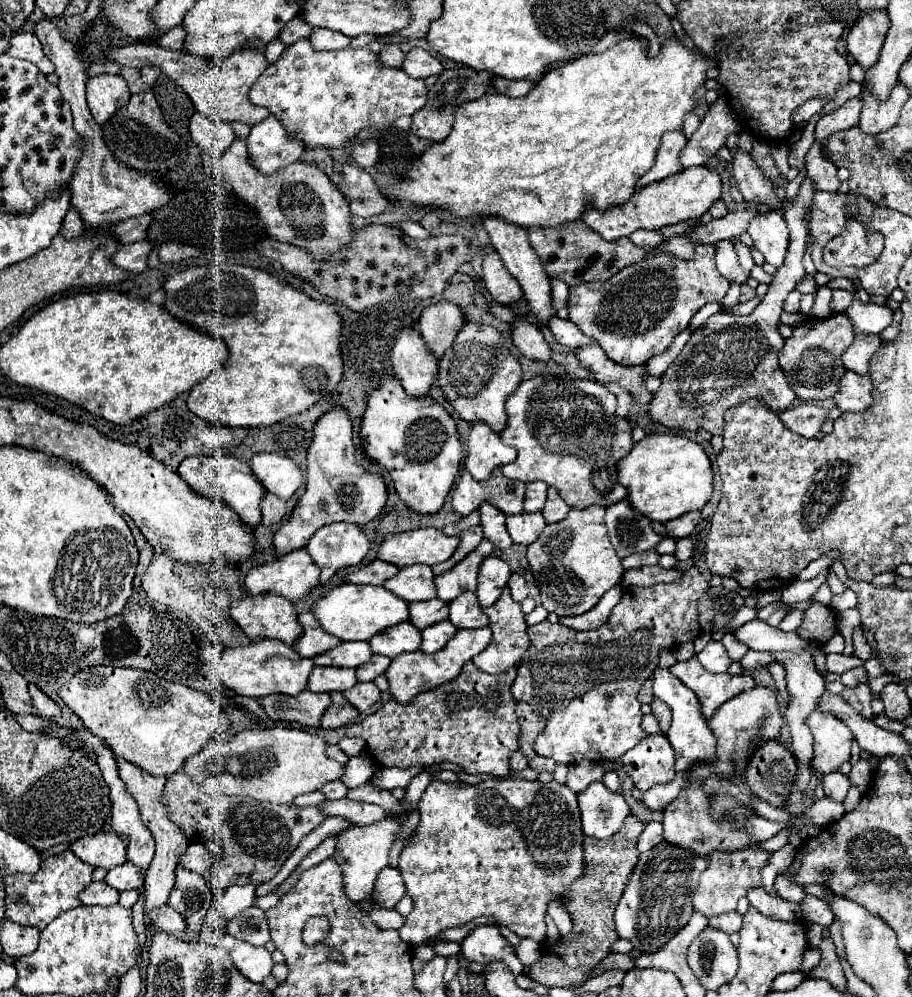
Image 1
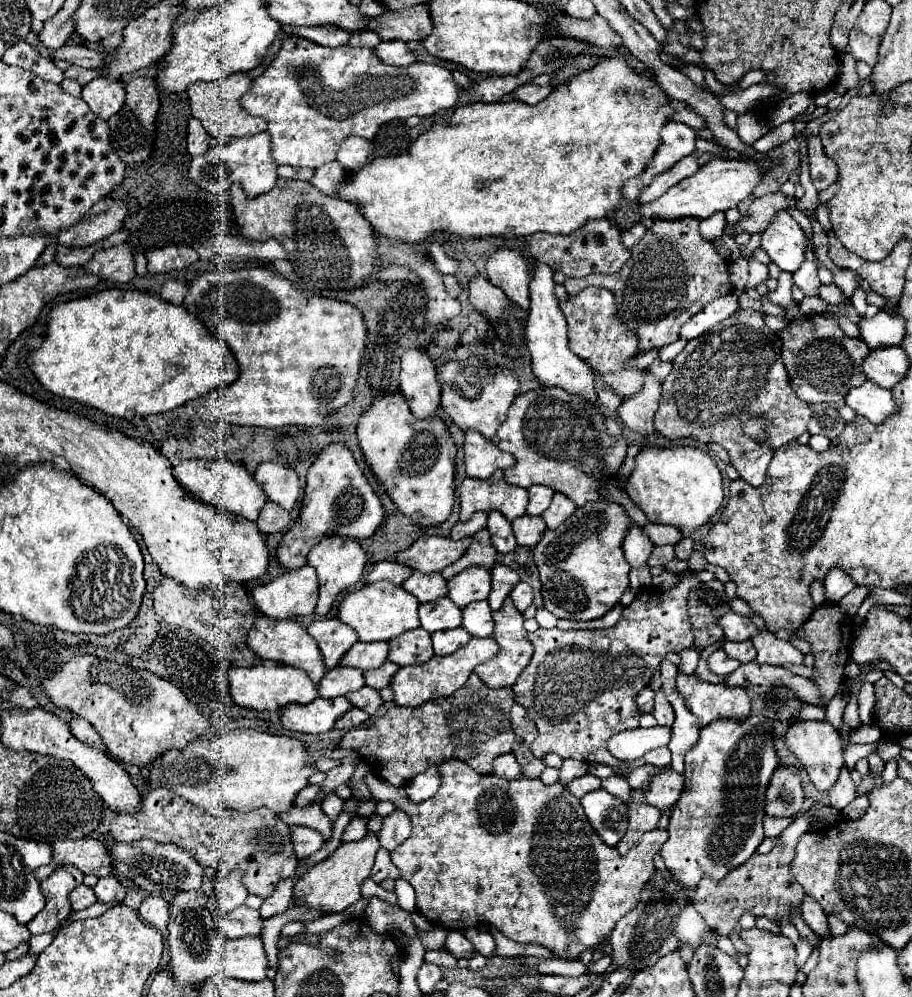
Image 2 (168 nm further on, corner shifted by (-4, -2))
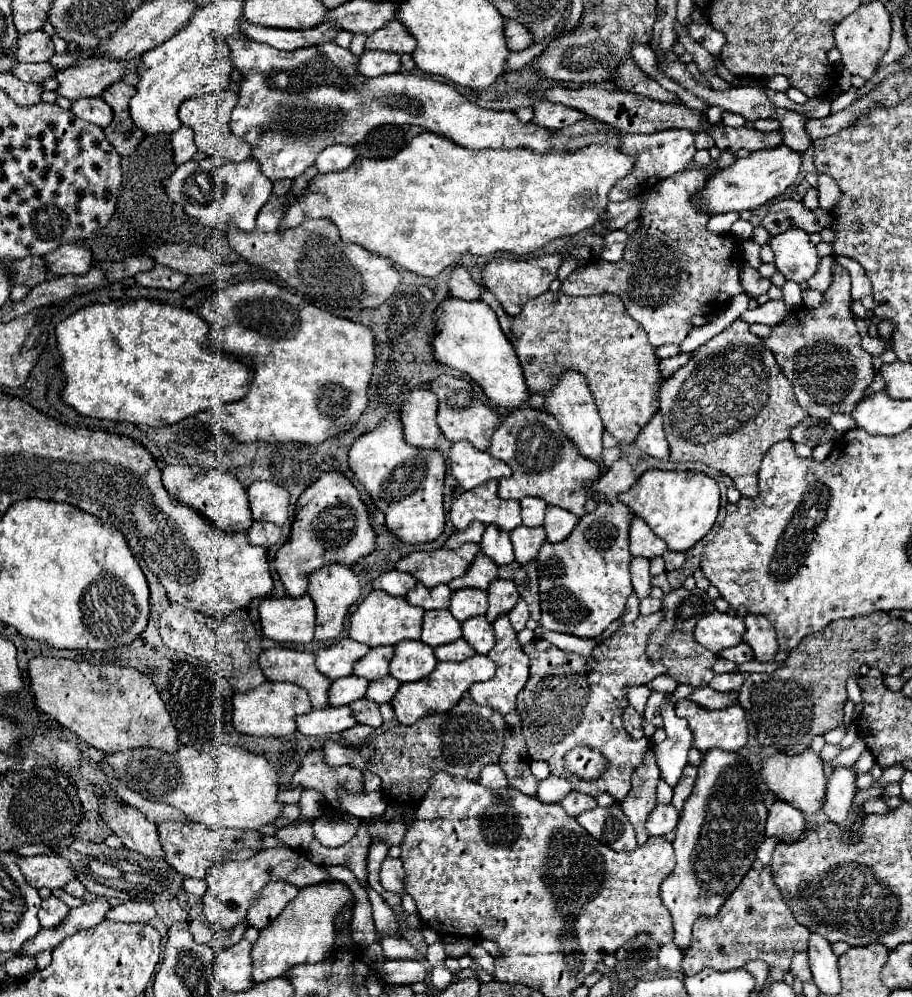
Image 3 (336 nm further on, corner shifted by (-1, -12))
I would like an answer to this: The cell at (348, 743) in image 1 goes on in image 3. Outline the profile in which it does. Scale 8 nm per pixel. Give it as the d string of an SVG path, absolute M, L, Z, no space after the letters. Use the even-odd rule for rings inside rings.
M294 821L282 829L278 829L274 833L274 837L278 841L282 841L284 845L288 845L290 849L308 849L310 841L314 839L312 837L312 823L300 823L300 821Z

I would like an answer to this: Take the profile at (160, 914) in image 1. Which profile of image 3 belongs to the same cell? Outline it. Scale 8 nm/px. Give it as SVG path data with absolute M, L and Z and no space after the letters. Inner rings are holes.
M126 901L110 907L110 913L106 913L106 919L118 921L118 923L148 923L154 917L156 917L156 911L146 901Z

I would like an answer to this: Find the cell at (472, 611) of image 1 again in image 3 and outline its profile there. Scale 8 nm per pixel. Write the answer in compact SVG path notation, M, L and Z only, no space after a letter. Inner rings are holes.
M484 615L470 617L468 621L464 621L462 631L464 631L464 639L476 649L476 653L488 655L488 651L494 647L494 641L496 641L494 631Z

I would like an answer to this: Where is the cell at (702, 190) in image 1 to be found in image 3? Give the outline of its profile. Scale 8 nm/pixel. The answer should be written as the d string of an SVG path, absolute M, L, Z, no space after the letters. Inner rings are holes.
M778 145L774 149L762 149L752 151L744 159L736 159L736 163L728 169L718 171L706 187L700 191L698 197L694 197L694 203L706 211L706 213L728 213L728 211L746 211L746 209L758 209L760 205L776 199L782 195L788 187L794 185L796 177L800 175L802 167L802 155L794 153L786 145Z

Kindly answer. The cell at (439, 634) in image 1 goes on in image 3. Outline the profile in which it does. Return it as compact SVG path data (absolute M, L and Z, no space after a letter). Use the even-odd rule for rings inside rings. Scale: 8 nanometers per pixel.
M456 639L454 643L440 645L434 649L434 653L438 661L466 661L468 657L476 655L476 651L464 639Z

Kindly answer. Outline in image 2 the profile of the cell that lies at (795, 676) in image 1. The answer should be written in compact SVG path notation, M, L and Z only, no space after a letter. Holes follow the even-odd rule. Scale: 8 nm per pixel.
M759 631L759 635L755 635L753 645L757 649L757 663L767 663L767 665L803 665L805 655L795 649L789 641L781 641L777 639L771 631Z

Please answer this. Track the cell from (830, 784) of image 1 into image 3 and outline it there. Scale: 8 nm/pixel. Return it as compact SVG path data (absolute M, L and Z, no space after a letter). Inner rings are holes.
M838 767L834 769L826 787L826 801L824 801L824 813L830 821L844 821L852 799L856 795L856 771L854 767Z

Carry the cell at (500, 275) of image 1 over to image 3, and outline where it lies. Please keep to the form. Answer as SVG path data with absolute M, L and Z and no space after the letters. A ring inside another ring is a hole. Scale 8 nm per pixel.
M560 253L542 255L542 257L526 257L526 259L508 259L508 257L492 259L482 269L482 285L488 287L496 295L496 299L500 301L502 309L508 315L516 317L516 315L520 315L526 301L530 301L549 290L552 281L558 277L560 263L562 263Z

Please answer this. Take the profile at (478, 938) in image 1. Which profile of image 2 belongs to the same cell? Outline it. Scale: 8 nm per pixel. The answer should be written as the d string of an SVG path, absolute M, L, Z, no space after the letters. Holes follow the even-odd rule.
M449 931L445 949L449 953L453 953L455 957L463 957L463 959L471 959L477 953L475 947L473 947L473 943L461 931Z

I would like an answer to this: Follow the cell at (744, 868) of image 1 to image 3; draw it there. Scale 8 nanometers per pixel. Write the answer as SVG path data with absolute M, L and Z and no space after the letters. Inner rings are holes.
M766 867L762 871L750 869L738 889L734 889L734 893L726 899L720 913L714 919L696 921L692 935L692 947L686 951L682 961L686 977L692 977L702 969L730 971L744 967L750 960L759 959L768 963L768 977L772 981L784 981L792 955L806 951L810 931L796 923L772 881L770 867Z

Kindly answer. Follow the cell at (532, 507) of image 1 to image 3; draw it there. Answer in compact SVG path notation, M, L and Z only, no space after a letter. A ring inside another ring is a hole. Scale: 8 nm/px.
M524 497L520 503L522 503L522 525L540 527L544 523L546 501L538 497Z

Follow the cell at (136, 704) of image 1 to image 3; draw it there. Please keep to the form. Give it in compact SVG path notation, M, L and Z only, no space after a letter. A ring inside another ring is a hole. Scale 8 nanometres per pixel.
M32 657L28 663L30 687L36 707L76 733L84 743L118 753L138 747L154 747L174 753L178 733L170 721L164 701L140 701L140 689L154 689L140 671L114 665L90 665L56 657Z

